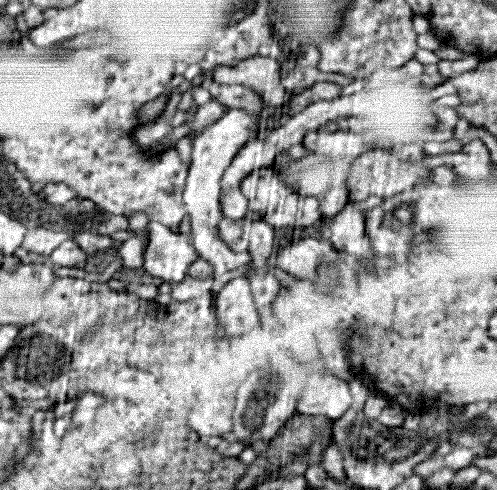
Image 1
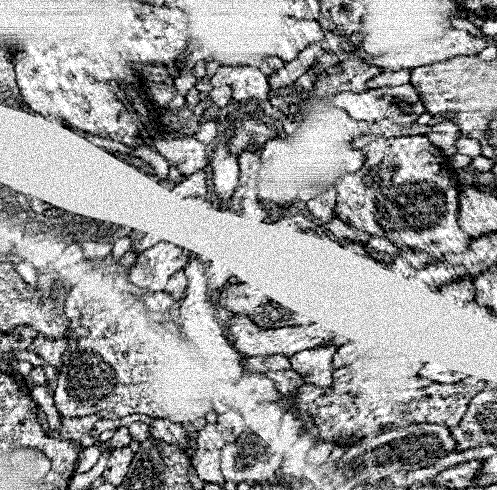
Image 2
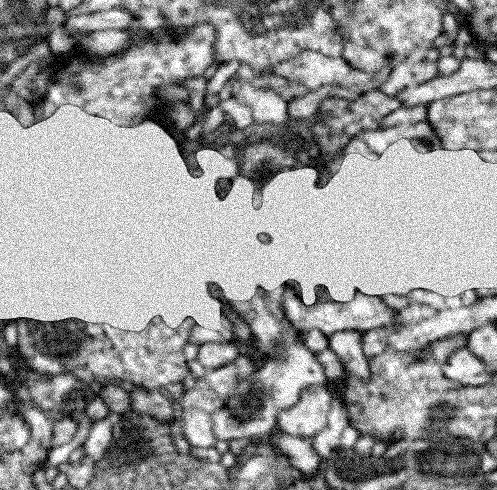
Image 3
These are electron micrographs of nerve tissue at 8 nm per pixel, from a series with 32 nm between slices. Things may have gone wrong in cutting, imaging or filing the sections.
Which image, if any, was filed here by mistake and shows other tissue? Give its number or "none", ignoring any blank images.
none

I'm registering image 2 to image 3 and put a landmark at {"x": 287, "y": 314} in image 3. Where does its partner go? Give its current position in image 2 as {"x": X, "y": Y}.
{"x": 239, "y": 341}

